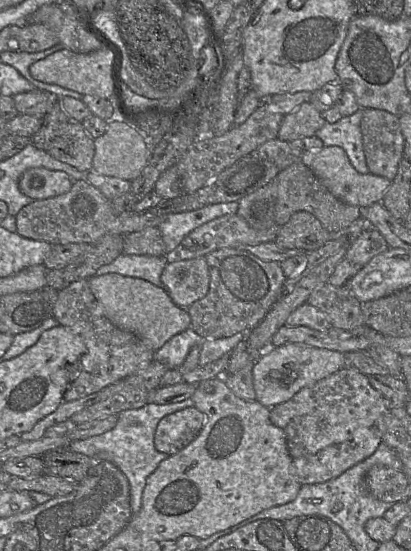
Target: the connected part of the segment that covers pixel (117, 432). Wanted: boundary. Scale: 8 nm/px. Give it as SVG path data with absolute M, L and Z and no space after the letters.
M192 399L170 404L147 403L139 409L125 410L117 415L115 427L103 434L70 443L69 450L85 454L94 461L109 461L118 467L128 479L130 485L130 506L132 514L140 511L142 494L147 478L169 455L159 452L154 445L154 433L159 421L166 415L194 406Z

